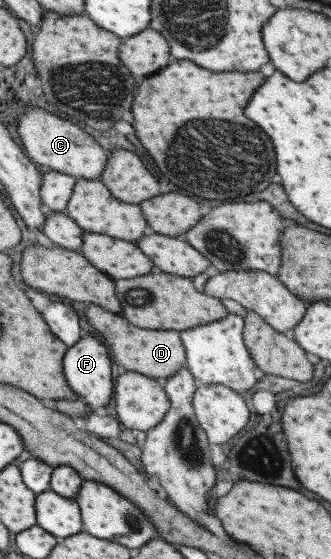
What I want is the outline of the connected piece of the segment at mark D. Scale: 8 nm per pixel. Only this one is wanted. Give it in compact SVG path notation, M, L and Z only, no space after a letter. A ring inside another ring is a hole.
M87 304L84 312L86 318L88 318L88 324L92 326L98 334L97 336L104 342L104 346L110 350L111 361L127 371L130 370L162 381L169 376L173 376L177 370L185 366L185 350L179 339L179 331L138 328L126 322L124 317L94 304Z

